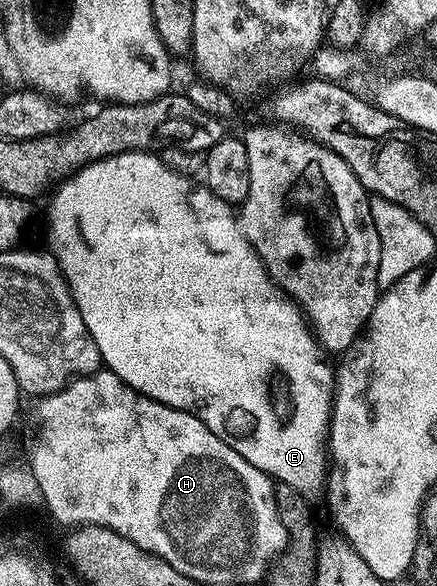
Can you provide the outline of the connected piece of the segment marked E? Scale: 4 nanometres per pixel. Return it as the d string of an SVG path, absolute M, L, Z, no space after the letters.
M125 151L110 158L99 159L78 170L72 178L66 179L56 187L49 206L49 230L53 233L51 253L57 259L63 272L71 296L99 348L104 369L111 371L137 393L151 400L159 400L176 410L194 414L223 444L235 448L247 464L255 464L263 473L282 486L293 486L297 493L306 496L322 493L327 482L327 439L329 419L333 416L332 385L325 386L325 362L321 359L322 347L300 306L284 293L267 272L263 260L255 248L245 239L239 218L233 215L234 207L219 196L211 193L208 186L185 178L179 172L171 172L167 164L153 152Z

